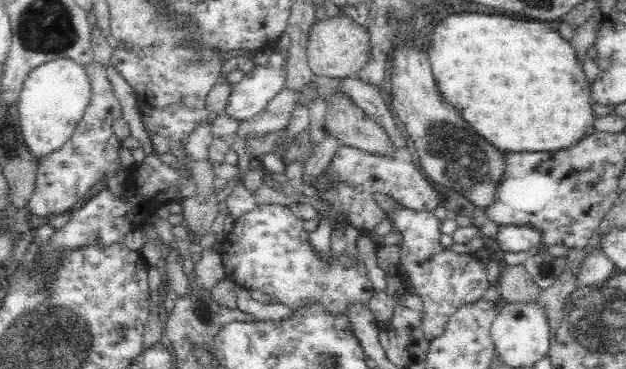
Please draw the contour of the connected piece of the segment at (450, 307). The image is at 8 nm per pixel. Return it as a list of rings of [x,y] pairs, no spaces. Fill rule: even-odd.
[[[378,192],[376,202],[386,212],[394,216],[394,228],[402,233],[404,241],[400,247],[400,260],[402,270],[408,274],[410,283],[408,289],[422,298],[424,311],[422,329],[424,336],[432,341],[444,335],[451,315],[468,303],[478,301],[484,297],[489,287],[487,263],[478,259],[474,254],[453,253],[440,244],[441,220],[432,212],[413,211],[405,207],[395,207],[397,202],[392,196]]]

